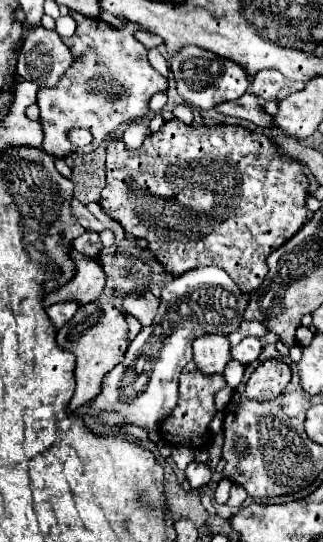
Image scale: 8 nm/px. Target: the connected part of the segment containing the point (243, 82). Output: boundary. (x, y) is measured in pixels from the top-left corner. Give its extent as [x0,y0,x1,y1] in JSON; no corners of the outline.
[169,45,249,109]

